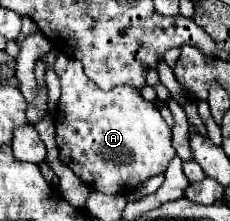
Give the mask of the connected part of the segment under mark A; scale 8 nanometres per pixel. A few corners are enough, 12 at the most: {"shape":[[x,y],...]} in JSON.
{"shape":[[60,77],[62,161],[116,195],[164,173],[172,131],[138,89]]}

